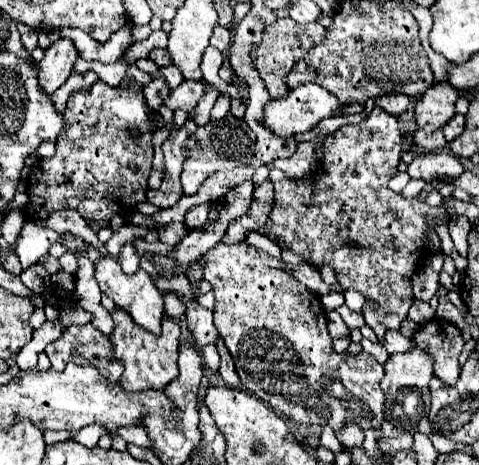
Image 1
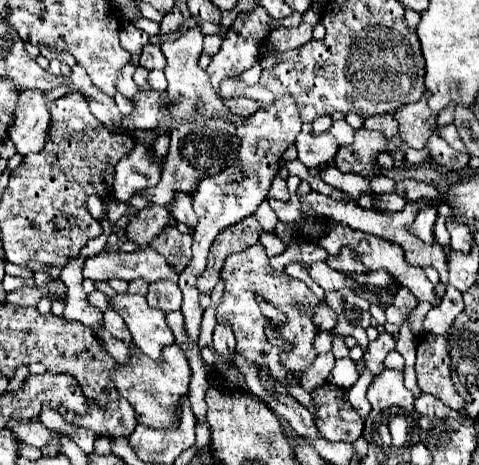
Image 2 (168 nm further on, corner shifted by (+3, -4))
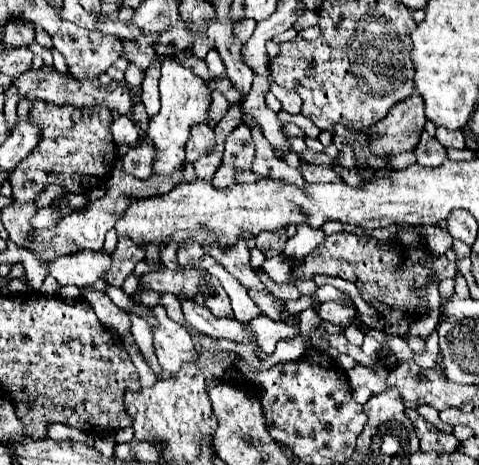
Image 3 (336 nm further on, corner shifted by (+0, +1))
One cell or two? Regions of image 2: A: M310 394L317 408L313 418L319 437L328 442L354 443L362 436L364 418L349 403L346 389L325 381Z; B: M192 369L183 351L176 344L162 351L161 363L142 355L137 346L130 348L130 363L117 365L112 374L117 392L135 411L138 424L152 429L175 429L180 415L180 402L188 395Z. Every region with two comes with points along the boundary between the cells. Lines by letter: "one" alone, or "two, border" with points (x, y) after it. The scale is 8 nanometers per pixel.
A: one
B: one

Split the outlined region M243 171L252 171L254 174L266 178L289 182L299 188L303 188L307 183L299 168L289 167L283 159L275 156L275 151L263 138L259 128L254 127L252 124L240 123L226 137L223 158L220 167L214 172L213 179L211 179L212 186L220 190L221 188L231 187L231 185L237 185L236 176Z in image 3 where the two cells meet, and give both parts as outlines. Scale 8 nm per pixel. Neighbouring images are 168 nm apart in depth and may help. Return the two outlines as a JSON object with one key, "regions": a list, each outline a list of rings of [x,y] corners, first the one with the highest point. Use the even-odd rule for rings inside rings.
{"regions":[[[[240,123],[226,137],[223,158],[211,179],[212,186],[220,190],[237,185],[236,176],[243,171],[251,171],[255,156],[251,129],[248,124]]],[[[250,124],[249,129],[251,129],[252,139],[256,146],[256,156],[251,171],[266,178],[289,182],[295,184],[296,187],[303,188],[307,182],[302,177],[300,169],[289,167],[283,159],[277,158],[275,151],[263,138],[259,128]]]]}

